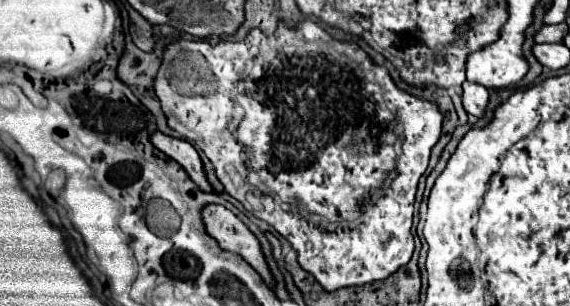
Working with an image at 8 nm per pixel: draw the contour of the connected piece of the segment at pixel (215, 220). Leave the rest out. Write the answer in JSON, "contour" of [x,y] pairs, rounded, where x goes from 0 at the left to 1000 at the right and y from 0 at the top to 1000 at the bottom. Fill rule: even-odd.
{"contour":[[[363,670],[356,683],[356,722],[363,761],[377,775],[395,820],[423,833],[461,905],[461,918],[475,944],[482,944],[482,912],[475,899],[454,781],[433,748],[433,735],[416,703],[409,703],[391,670]]]}

